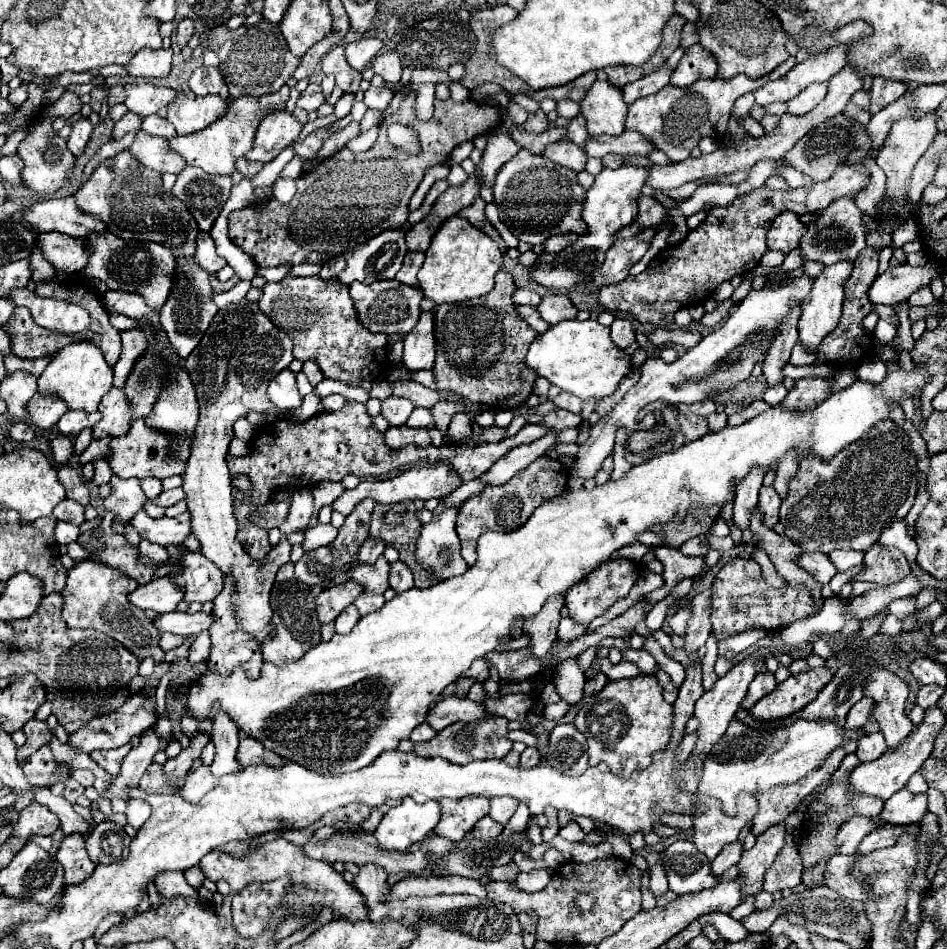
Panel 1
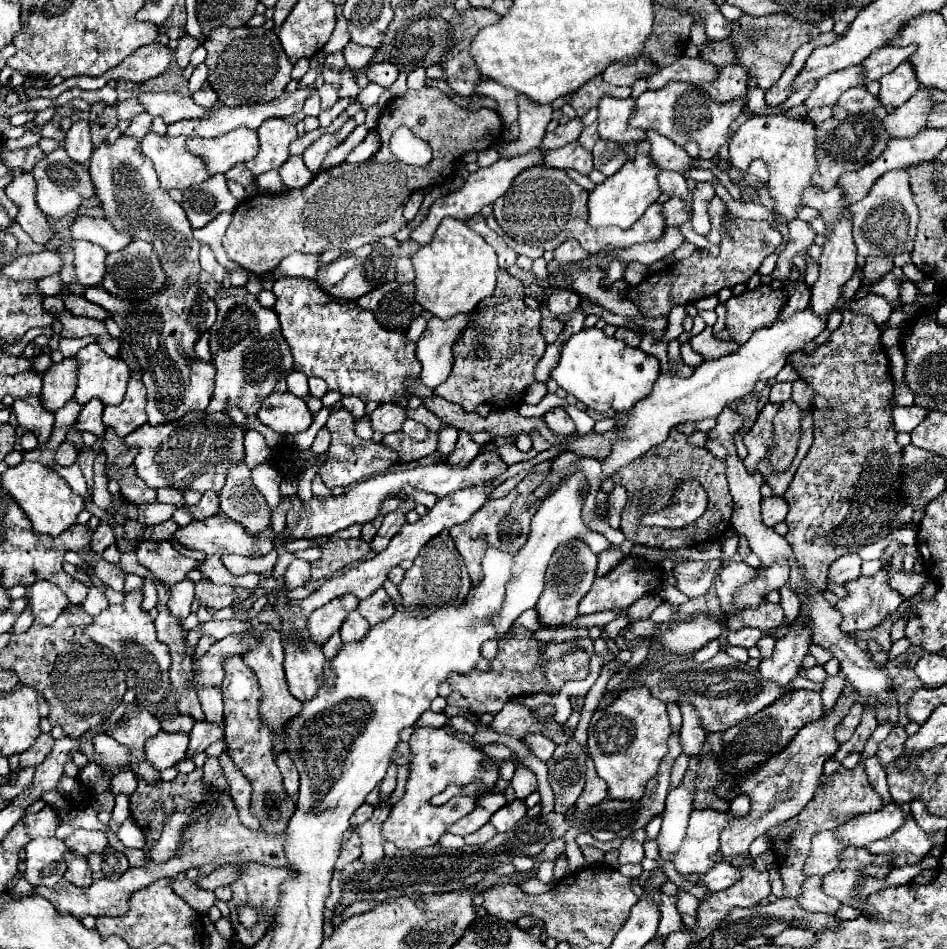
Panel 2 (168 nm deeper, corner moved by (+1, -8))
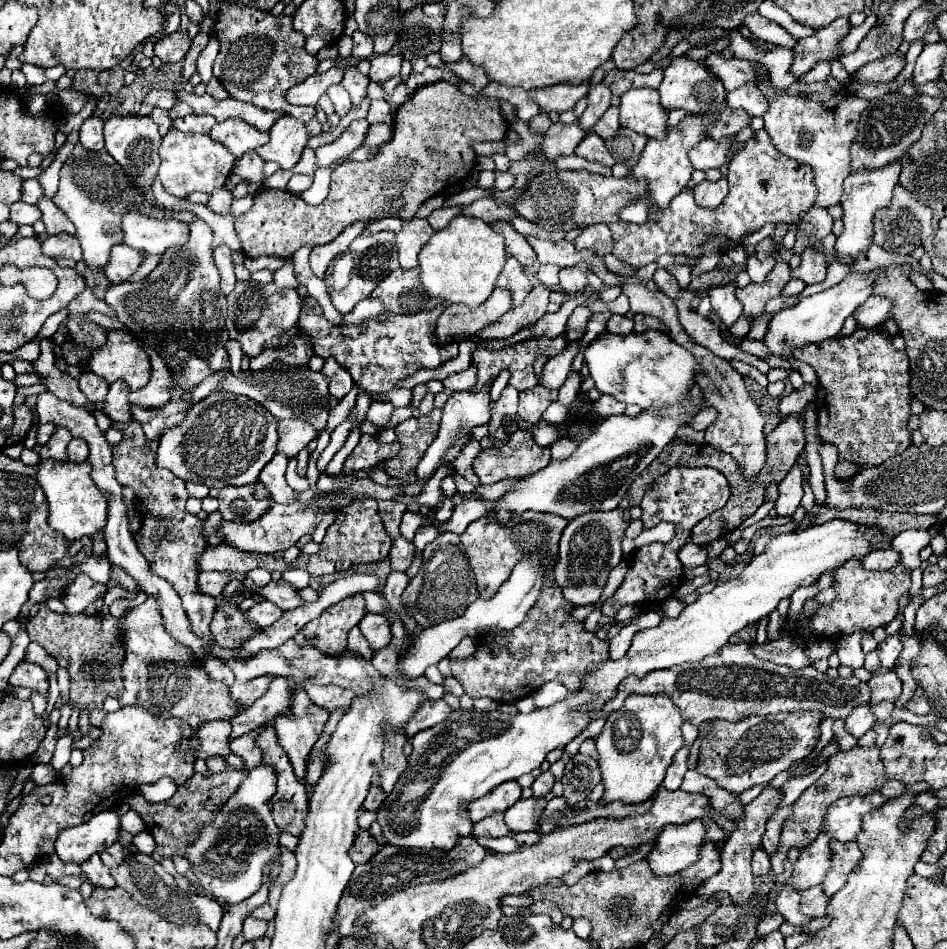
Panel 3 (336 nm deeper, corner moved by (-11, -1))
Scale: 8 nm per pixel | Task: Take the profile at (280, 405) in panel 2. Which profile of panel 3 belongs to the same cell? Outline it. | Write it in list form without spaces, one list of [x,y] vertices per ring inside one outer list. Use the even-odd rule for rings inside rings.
[[[278,420],[278,452],[294,458],[312,438],[318,436],[316,428],[306,420]]]

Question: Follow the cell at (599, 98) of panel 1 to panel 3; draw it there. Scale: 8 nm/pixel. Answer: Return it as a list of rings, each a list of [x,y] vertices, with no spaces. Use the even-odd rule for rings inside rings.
[[[632,88],[620,102],[620,126],[630,128],[648,138],[664,138],[668,112],[660,106],[656,90]]]

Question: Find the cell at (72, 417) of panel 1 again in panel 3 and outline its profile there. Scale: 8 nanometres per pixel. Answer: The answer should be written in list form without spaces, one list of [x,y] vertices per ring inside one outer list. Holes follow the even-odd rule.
[[[114,382],[108,390],[108,396],[104,400],[104,414],[114,422],[114,424],[126,424],[130,422],[130,404],[128,404],[128,386],[124,382]]]

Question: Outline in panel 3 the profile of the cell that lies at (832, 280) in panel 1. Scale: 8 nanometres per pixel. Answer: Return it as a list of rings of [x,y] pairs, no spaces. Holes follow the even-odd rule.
[[[888,164],[878,170],[858,170],[856,174],[850,174],[844,180],[844,192],[842,192],[842,200],[840,200],[840,206],[844,210],[844,216],[842,216],[844,232],[836,238],[836,244],[834,244],[836,258],[850,258],[854,264],[862,254],[866,254],[872,234],[874,234],[872,232],[874,212],[878,208],[884,208],[890,204],[892,190],[898,182],[898,176],[900,176],[900,164]]]

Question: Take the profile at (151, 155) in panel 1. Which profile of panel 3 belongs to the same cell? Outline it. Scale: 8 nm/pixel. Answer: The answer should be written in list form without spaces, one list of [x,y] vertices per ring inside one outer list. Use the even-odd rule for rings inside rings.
[[[170,128],[170,132],[162,138],[158,154],[162,158],[158,178],[164,190],[178,198],[186,198],[196,190],[210,194],[214,188],[224,186],[236,160],[232,152],[228,152],[220,142],[210,140],[208,134],[184,134],[178,128]]]

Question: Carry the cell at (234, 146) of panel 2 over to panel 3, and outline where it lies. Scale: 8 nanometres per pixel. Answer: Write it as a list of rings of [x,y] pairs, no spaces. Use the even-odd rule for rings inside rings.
[[[224,120],[218,122],[212,132],[212,140],[224,144],[236,158],[242,154],[256,150],[258,146],[268,144],[268,132],[260,132],[258,128],[252,128],[250,124],[244,124],[242,120]]]

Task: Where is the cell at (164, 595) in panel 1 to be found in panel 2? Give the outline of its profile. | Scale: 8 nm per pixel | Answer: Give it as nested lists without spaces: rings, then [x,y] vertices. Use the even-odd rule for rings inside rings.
[[[184,579],[182,583],[176,583],[170,589],[168,609],[174,617],[188,617],[192,601],[194,601],[194,583],[190,579]]]

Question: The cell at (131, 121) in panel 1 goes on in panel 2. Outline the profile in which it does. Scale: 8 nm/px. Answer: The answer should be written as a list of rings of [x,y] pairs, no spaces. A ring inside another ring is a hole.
[[[140,113],[138,117],[132,119],[128,131],[124,135],[136,135],[136,139],[144,139],[144,135],[150,131],[150,125],[152,125],[152,115],[150,113]]]

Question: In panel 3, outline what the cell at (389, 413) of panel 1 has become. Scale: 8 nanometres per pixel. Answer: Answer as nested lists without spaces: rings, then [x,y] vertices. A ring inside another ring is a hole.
[[[372,402],[370,410],[366,414],[366,420],[370,420],[372,424],[376,424],[378,428],[384,428],[390,422],[390,416],[394,412],[394,404],[392,402]]]

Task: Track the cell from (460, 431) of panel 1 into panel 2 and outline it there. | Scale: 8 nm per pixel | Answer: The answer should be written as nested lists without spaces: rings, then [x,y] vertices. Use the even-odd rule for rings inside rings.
[[[460,431],[460,439],[456,443],[456,451],[446,459],[446,463],[454,465],[454,467],[466,467],[478,453],[480,453],[480,445],[476,445],[470,439],[470,433]]]

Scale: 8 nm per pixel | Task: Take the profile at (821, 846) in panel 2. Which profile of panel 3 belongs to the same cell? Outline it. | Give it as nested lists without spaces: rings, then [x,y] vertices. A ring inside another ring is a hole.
[[[820,832],[820,836],[816,836],[816,840],[800,854],[800,858],[794,864],[794,874],[788,880],[796,890],[806,890],[822,884],[832,862],[830,844],[832,836]]]

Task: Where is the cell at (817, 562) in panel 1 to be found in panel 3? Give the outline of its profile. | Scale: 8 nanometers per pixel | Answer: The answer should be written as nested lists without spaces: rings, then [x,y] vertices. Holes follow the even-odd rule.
[[[872,550],[870,554],[858,558],[858,562],[868,568],[868,570],[890,570],[892,566],[896,566],[896,562],[900,560],[900,556],[894,550]]]

